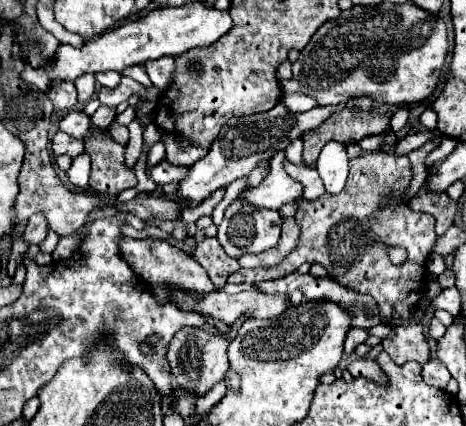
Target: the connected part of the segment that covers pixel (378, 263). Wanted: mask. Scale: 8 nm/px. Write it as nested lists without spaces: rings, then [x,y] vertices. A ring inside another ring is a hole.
[[[367,152],[351,160],[347,184],[341,194],[323,194],[313,202],[301,202],[297,210],[297,224],[301,228],[299,242],[291,254],[269,270],[253,270],[257,280],[283,278],[295,272],[303,262],[319,262],[329,278],[345,288],[375,298],[383,324],[389,324],[393,334],[383,338],[383,350],[395,364],[415,360],[425,364],[429,360],[429,346],[423,336],[423,326],[417,326],[411,312],[419,304],[425,290],[427,258],[437,242],[435,218],[427,212],[411,210],[405,200],[411,186],[413,172],[407,156],[391,156],[385,152]],[[389,248],[405,248],[407,260],[397,266],[389,260]]]

